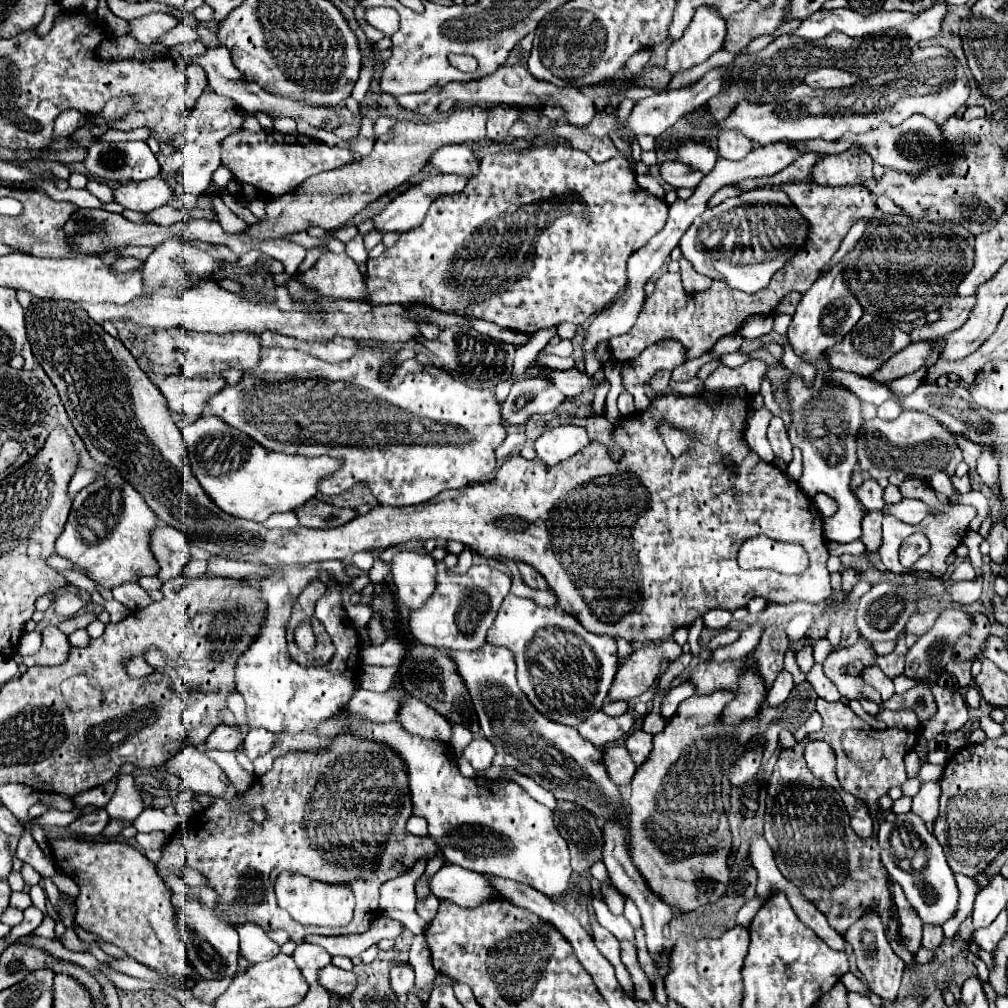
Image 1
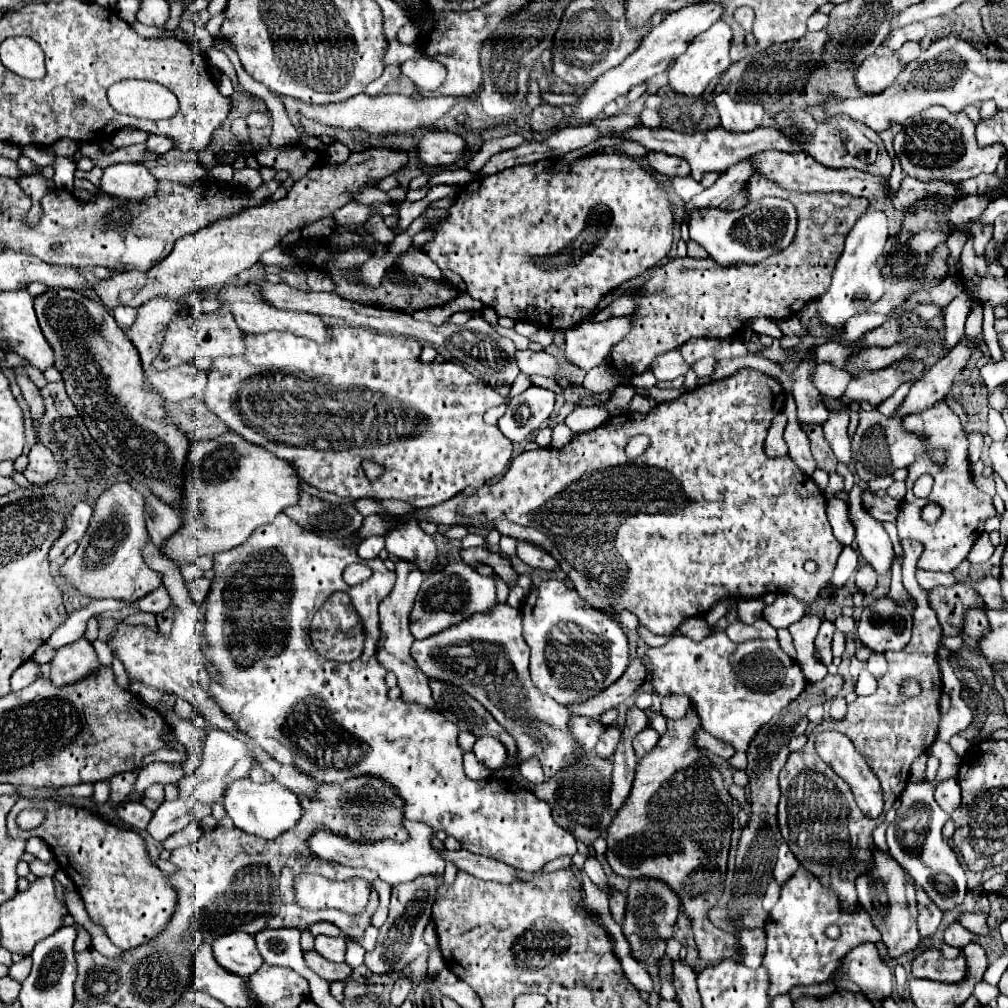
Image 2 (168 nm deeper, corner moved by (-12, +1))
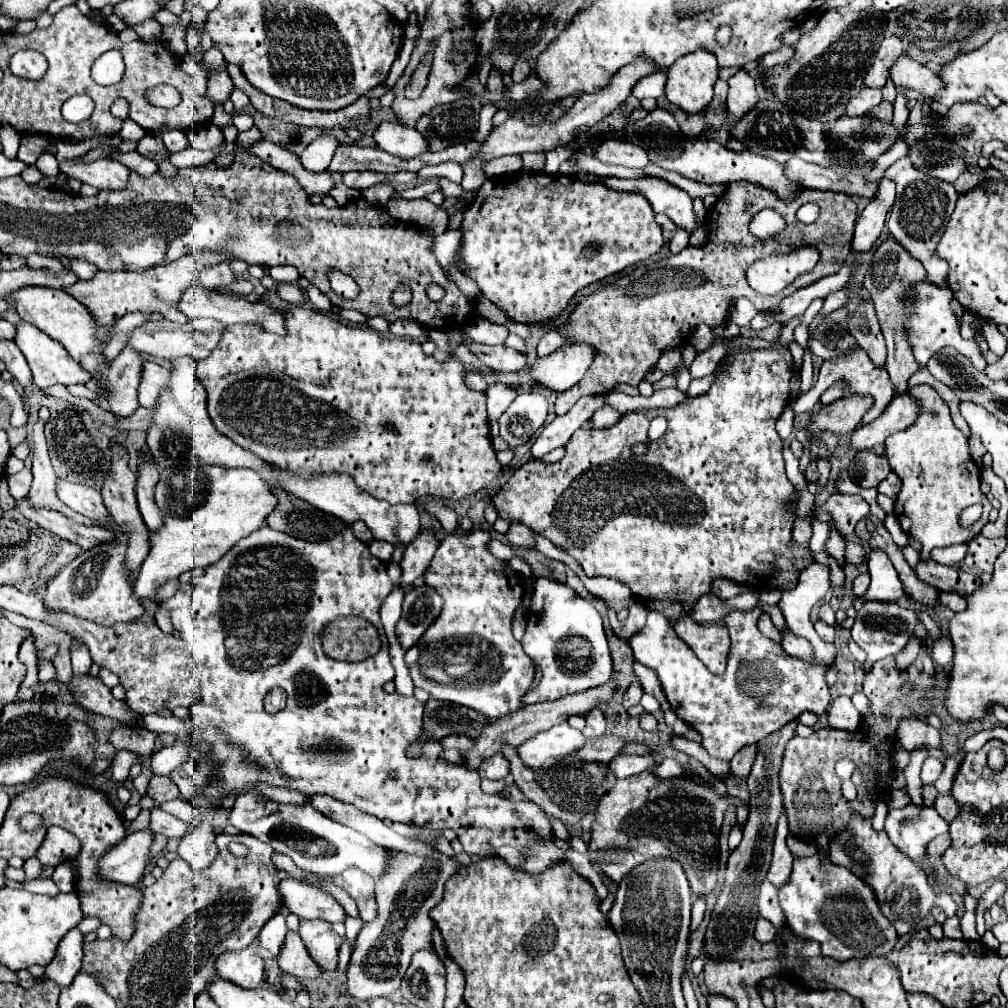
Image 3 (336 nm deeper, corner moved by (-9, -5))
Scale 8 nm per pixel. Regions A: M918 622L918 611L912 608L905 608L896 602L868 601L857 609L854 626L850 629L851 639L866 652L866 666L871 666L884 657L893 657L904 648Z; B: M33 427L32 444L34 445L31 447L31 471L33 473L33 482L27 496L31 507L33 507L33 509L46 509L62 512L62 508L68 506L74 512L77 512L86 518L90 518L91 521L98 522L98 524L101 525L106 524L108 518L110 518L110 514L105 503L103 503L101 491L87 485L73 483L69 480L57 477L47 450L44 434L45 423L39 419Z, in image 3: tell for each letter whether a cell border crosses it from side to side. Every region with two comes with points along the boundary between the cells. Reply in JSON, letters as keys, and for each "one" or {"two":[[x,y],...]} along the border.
{"A":"one","B":{"two":[[57,477],[54,484],[54,493],[66,505]]}}

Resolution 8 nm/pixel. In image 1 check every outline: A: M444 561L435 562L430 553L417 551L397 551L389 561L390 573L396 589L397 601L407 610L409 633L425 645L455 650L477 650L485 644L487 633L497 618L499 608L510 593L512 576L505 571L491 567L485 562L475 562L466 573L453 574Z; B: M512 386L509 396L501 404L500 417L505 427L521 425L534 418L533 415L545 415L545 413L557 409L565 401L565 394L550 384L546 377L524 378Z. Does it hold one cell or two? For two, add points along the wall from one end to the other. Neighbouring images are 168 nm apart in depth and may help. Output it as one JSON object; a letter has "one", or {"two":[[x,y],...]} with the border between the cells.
{"A":{"two":[[436,562],[435,581],[432,592],[416,608],[407,610]]},"B":"one"}

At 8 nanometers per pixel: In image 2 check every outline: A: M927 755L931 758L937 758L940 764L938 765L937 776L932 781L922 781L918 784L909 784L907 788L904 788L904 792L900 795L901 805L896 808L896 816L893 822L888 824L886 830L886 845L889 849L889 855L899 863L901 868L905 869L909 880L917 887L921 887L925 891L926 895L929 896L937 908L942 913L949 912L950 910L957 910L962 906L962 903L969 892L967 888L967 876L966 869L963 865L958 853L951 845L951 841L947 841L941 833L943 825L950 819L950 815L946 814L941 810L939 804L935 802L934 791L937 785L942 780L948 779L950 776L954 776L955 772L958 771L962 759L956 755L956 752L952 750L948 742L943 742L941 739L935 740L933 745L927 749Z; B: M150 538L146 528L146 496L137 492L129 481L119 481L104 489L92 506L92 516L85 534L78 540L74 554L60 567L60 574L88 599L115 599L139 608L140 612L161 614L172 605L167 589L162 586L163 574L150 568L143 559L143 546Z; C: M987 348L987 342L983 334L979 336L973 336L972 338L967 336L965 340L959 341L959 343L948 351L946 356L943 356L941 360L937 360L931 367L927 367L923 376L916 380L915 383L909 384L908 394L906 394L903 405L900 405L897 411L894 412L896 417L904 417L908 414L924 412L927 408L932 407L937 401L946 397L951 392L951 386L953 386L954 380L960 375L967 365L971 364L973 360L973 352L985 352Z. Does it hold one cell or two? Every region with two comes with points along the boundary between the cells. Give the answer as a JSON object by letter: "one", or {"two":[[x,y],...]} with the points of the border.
{"A":"one","B":{"two":[[161,586],[159,585],[129,604]]},"C":"one"}

